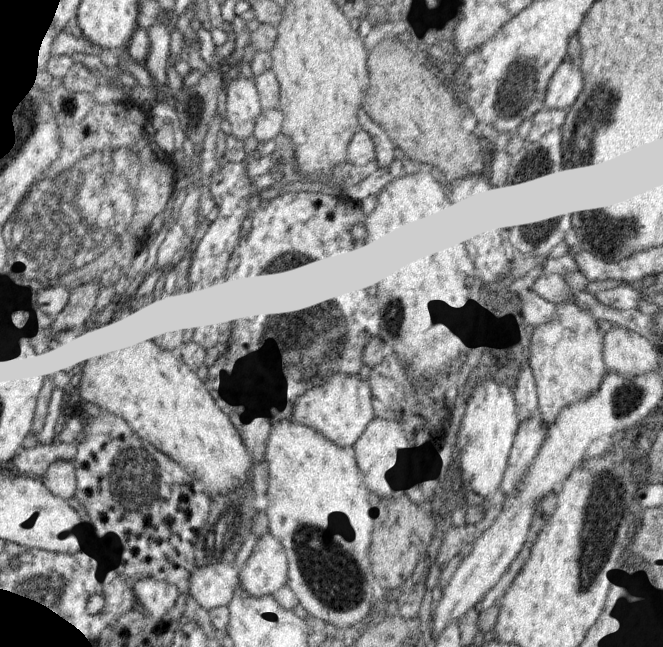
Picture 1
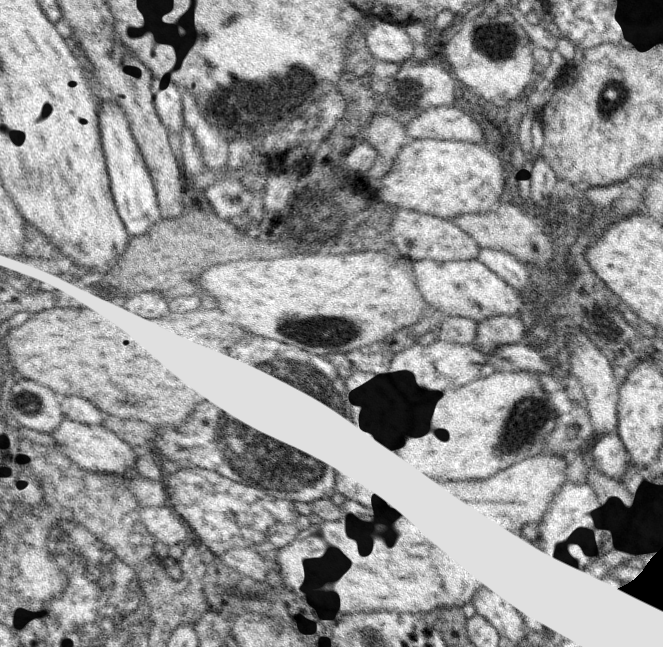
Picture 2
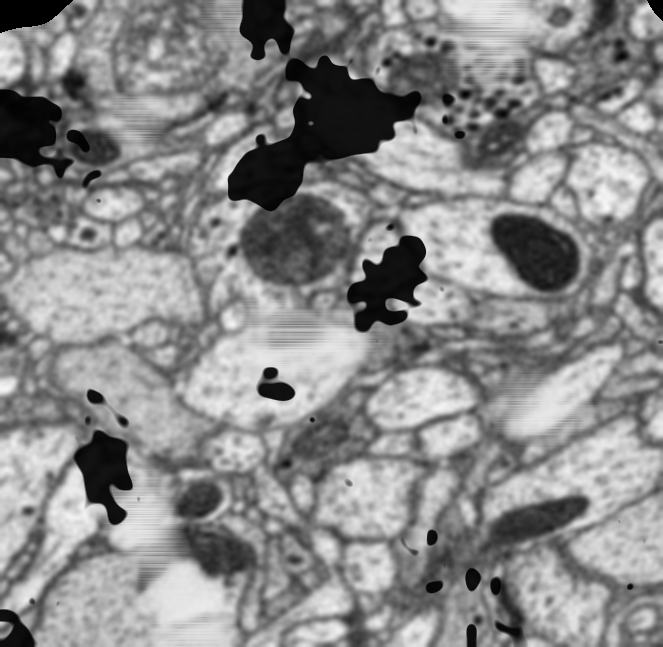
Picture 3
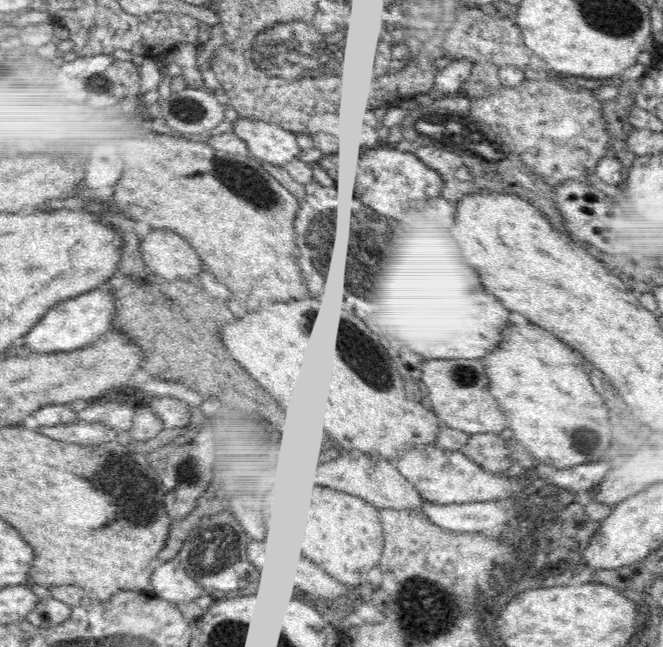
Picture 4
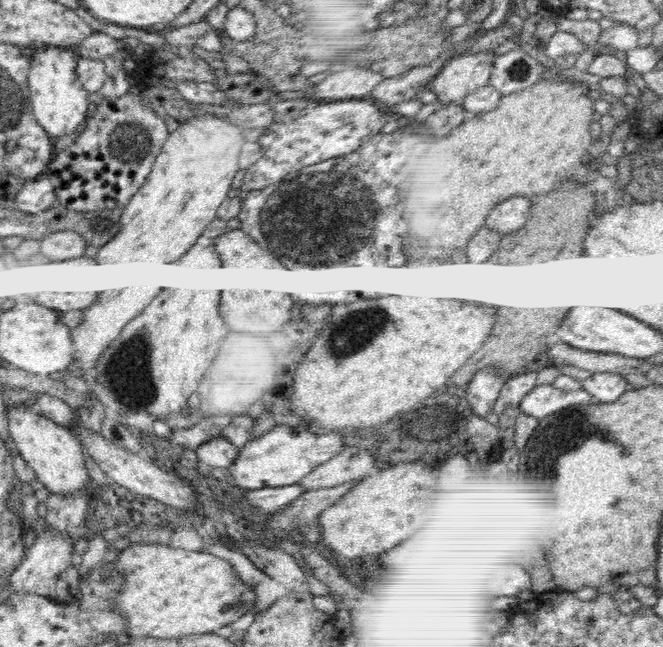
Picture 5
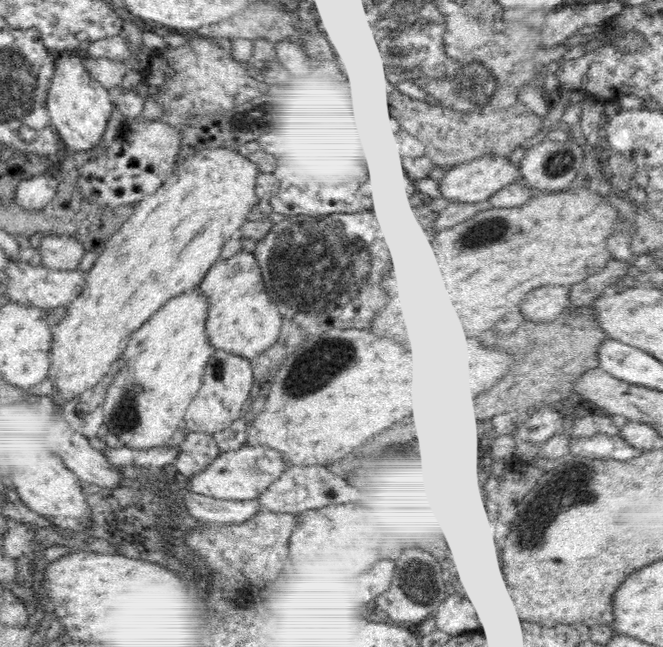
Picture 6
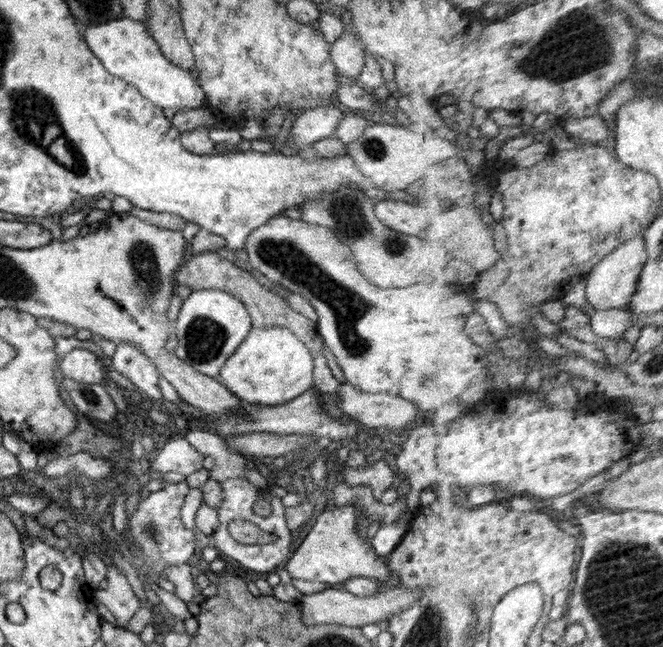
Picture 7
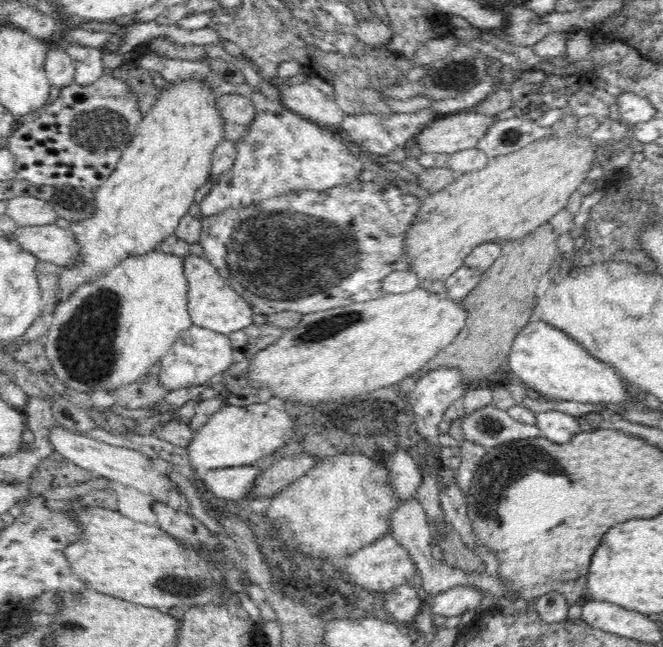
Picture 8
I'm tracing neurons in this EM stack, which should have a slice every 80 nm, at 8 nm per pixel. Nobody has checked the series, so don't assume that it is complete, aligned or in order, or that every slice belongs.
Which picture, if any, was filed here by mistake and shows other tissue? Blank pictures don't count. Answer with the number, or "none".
7

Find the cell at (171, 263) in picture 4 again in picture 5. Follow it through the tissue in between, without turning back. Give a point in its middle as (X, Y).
(509, 217)

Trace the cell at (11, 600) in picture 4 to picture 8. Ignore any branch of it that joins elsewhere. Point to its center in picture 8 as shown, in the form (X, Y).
(629, 625)

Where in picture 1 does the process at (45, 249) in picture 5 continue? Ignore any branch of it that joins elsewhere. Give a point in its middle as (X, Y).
(213, 585)

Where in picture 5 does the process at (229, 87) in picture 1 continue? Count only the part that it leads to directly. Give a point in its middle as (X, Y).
(456, 79)

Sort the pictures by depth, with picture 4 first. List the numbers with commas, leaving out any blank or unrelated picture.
4, 6, 2, 5, 8, 3, 1

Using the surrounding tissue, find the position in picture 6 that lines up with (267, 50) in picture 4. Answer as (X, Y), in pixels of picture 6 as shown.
(482, 85)

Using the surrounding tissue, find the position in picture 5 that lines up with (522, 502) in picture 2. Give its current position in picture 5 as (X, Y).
(86, 330)

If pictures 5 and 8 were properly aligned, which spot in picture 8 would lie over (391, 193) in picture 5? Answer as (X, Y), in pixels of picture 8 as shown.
(375, 238)

